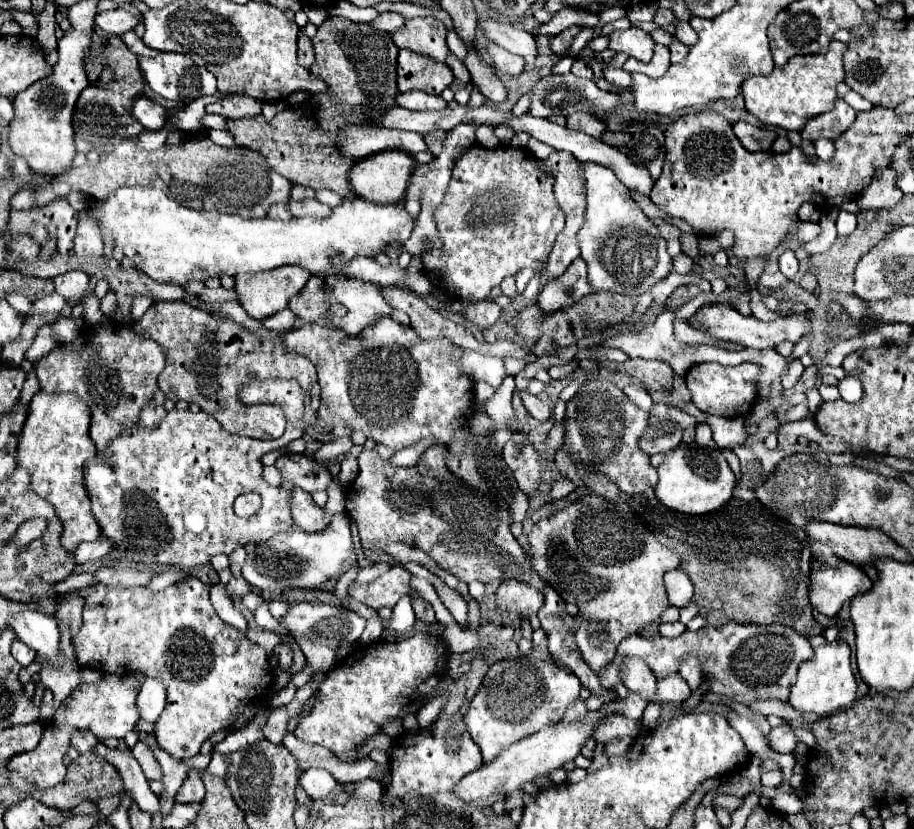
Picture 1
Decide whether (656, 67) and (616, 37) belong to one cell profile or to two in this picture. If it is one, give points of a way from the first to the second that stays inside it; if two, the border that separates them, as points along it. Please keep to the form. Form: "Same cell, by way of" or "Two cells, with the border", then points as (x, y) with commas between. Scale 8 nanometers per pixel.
Two cells, with the border (634, 61), (648, 63), (652, 59), (652, 56), (654, 55), (654, 50), (657, 46), (657, 43)

